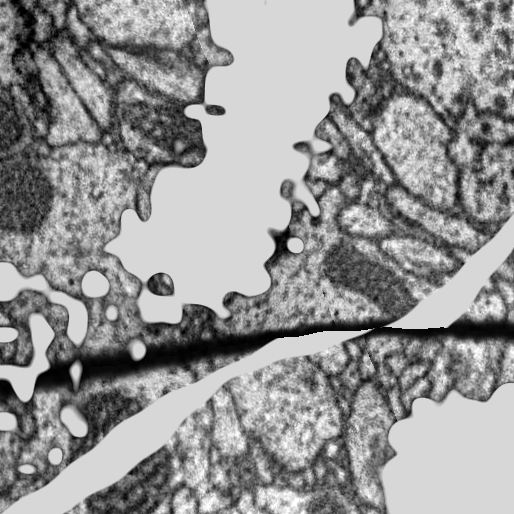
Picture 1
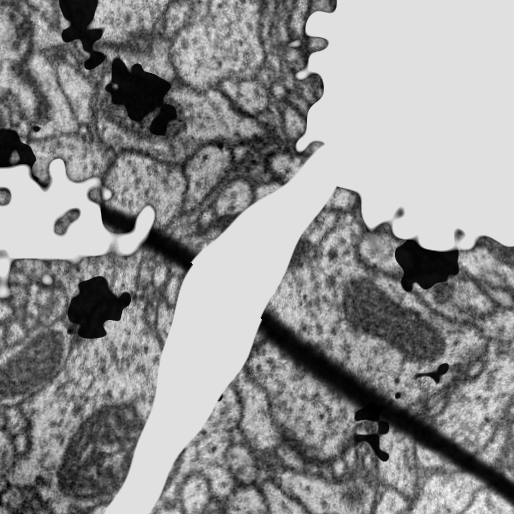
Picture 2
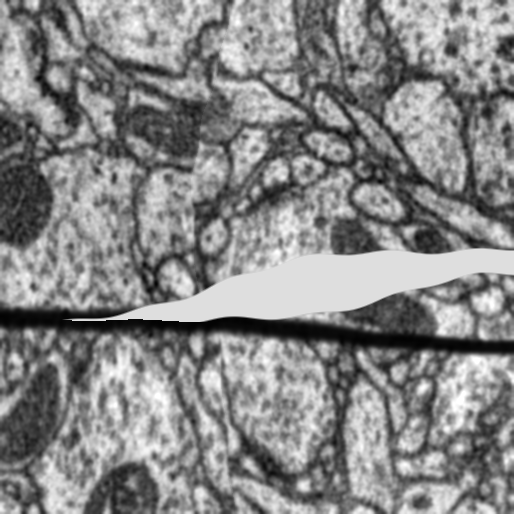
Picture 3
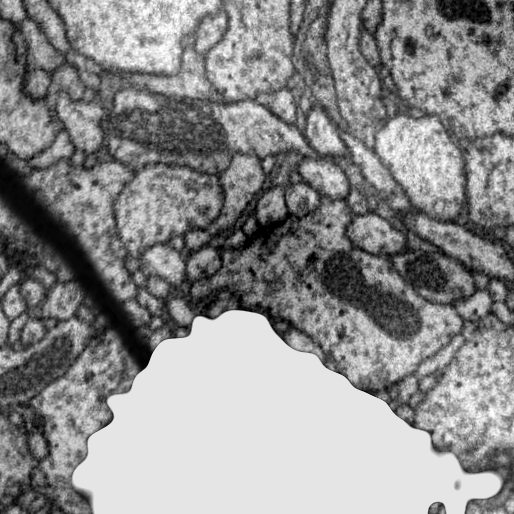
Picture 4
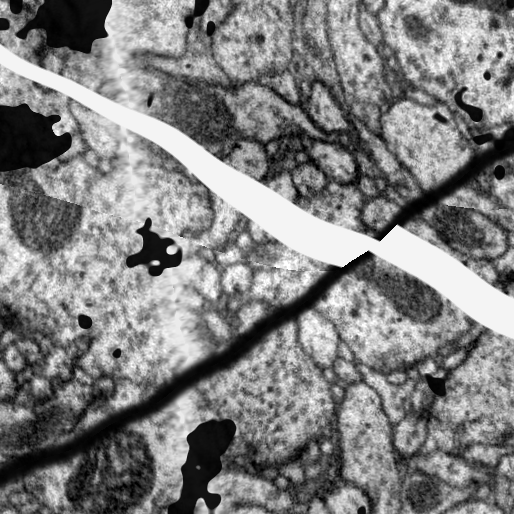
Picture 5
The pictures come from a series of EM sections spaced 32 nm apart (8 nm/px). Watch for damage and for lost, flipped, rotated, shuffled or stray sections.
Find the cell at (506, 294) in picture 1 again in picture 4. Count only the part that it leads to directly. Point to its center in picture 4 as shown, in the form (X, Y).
(498, 289)

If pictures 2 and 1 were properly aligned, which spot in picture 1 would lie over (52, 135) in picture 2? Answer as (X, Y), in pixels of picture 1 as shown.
(73, 142)

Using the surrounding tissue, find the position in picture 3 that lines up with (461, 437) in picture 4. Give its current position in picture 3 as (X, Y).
(481, 403)

